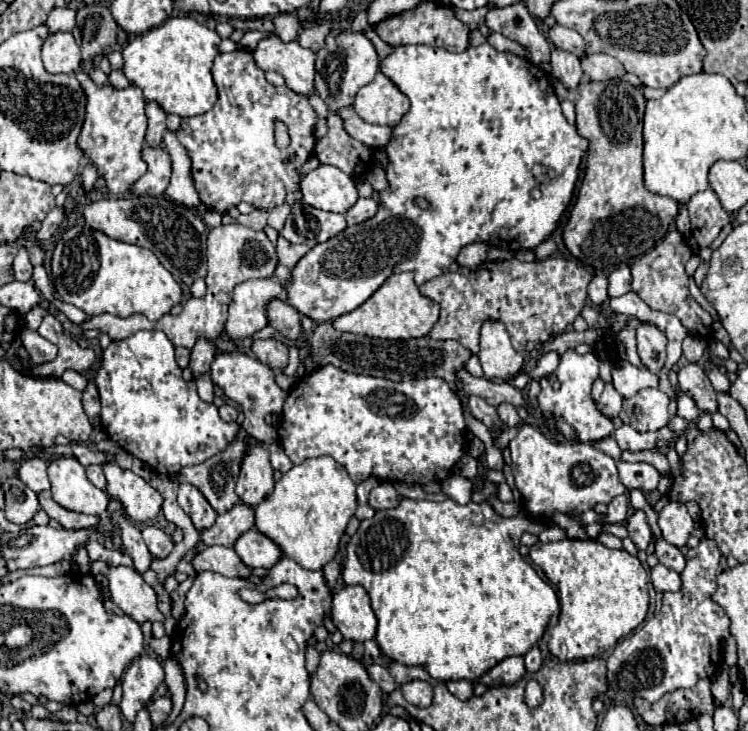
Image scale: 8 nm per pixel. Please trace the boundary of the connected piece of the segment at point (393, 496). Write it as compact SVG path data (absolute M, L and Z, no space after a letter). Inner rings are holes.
M390 481L380 483L370 491L370 505L374 509L392 509L398 505L398 493Z

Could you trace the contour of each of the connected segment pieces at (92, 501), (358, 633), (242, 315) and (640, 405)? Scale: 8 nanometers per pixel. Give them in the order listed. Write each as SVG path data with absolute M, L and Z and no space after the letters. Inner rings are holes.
M58 457L48 465L50 491L56 503L70 511L102 515L108 507L108 493L94 487L76 457Z
M346 585L334 595L332 621L344 639L362 643L376 635L376 615L370 607L370 597L362 585Z
M276 277L252 279L238 285L228 307L228 319L224 327L226 335L236 341L252 337L256 331L264 329L268 325L266 303L282 293L284 287L276 281Z
M642 389L634 397L624 399L620 421L638 431L656 431L670 421L668 395L660 389Z

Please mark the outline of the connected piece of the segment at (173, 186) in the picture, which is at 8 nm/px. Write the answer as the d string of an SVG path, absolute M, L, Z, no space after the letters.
M166 129L164 133L164 149L170 153L172 159L172 179L170 185L166 189L166 195L190 209L198 209L200 207L200 199L198 193L194 189L194 181L190 177L190 159L184 151L184 147L180 145L180 141L176 139L176 133Z

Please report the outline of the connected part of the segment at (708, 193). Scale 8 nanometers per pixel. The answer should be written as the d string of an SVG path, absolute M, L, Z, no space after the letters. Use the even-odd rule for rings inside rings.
M712 189L696 193L688 203L692 235L700 247L708 247L724 225L730 223L728 213L722 209L718 195Z

